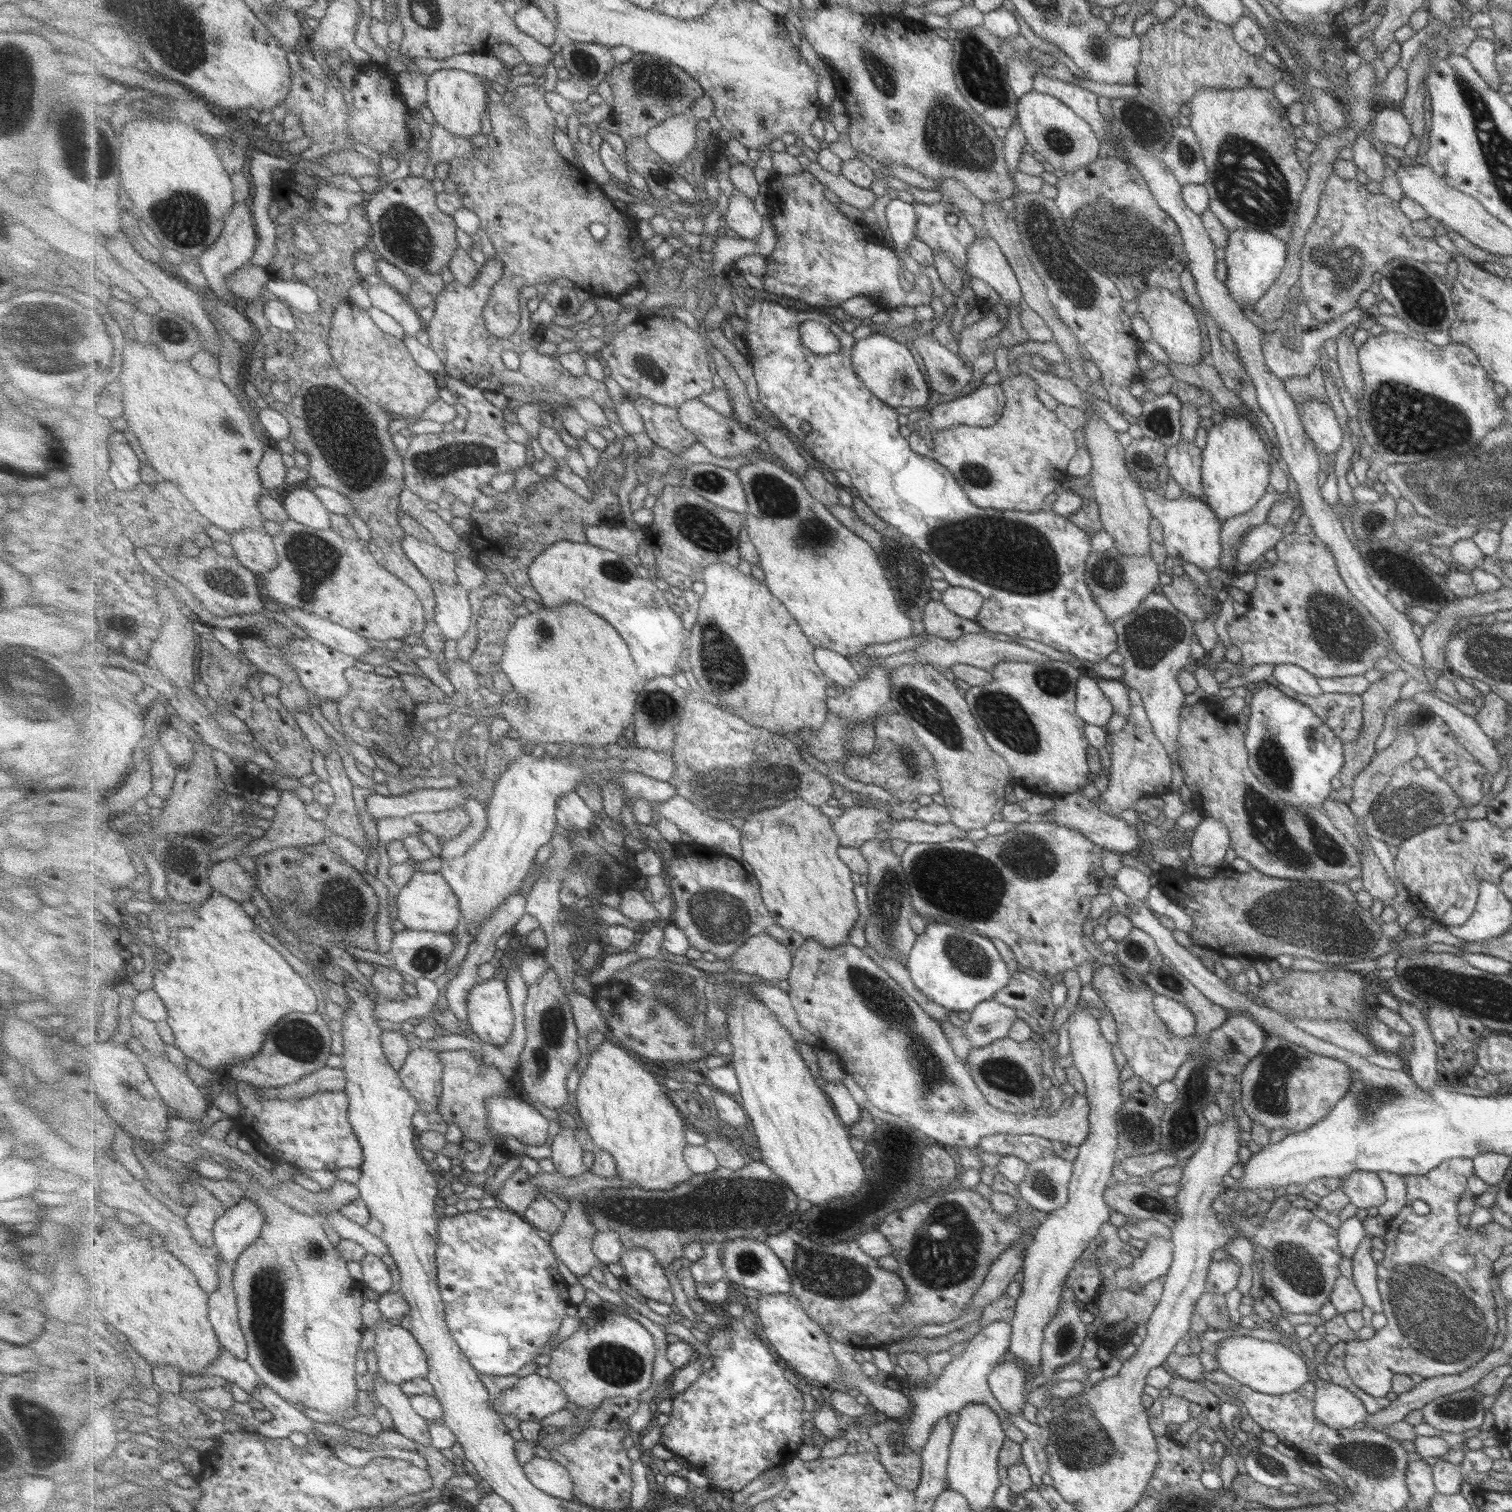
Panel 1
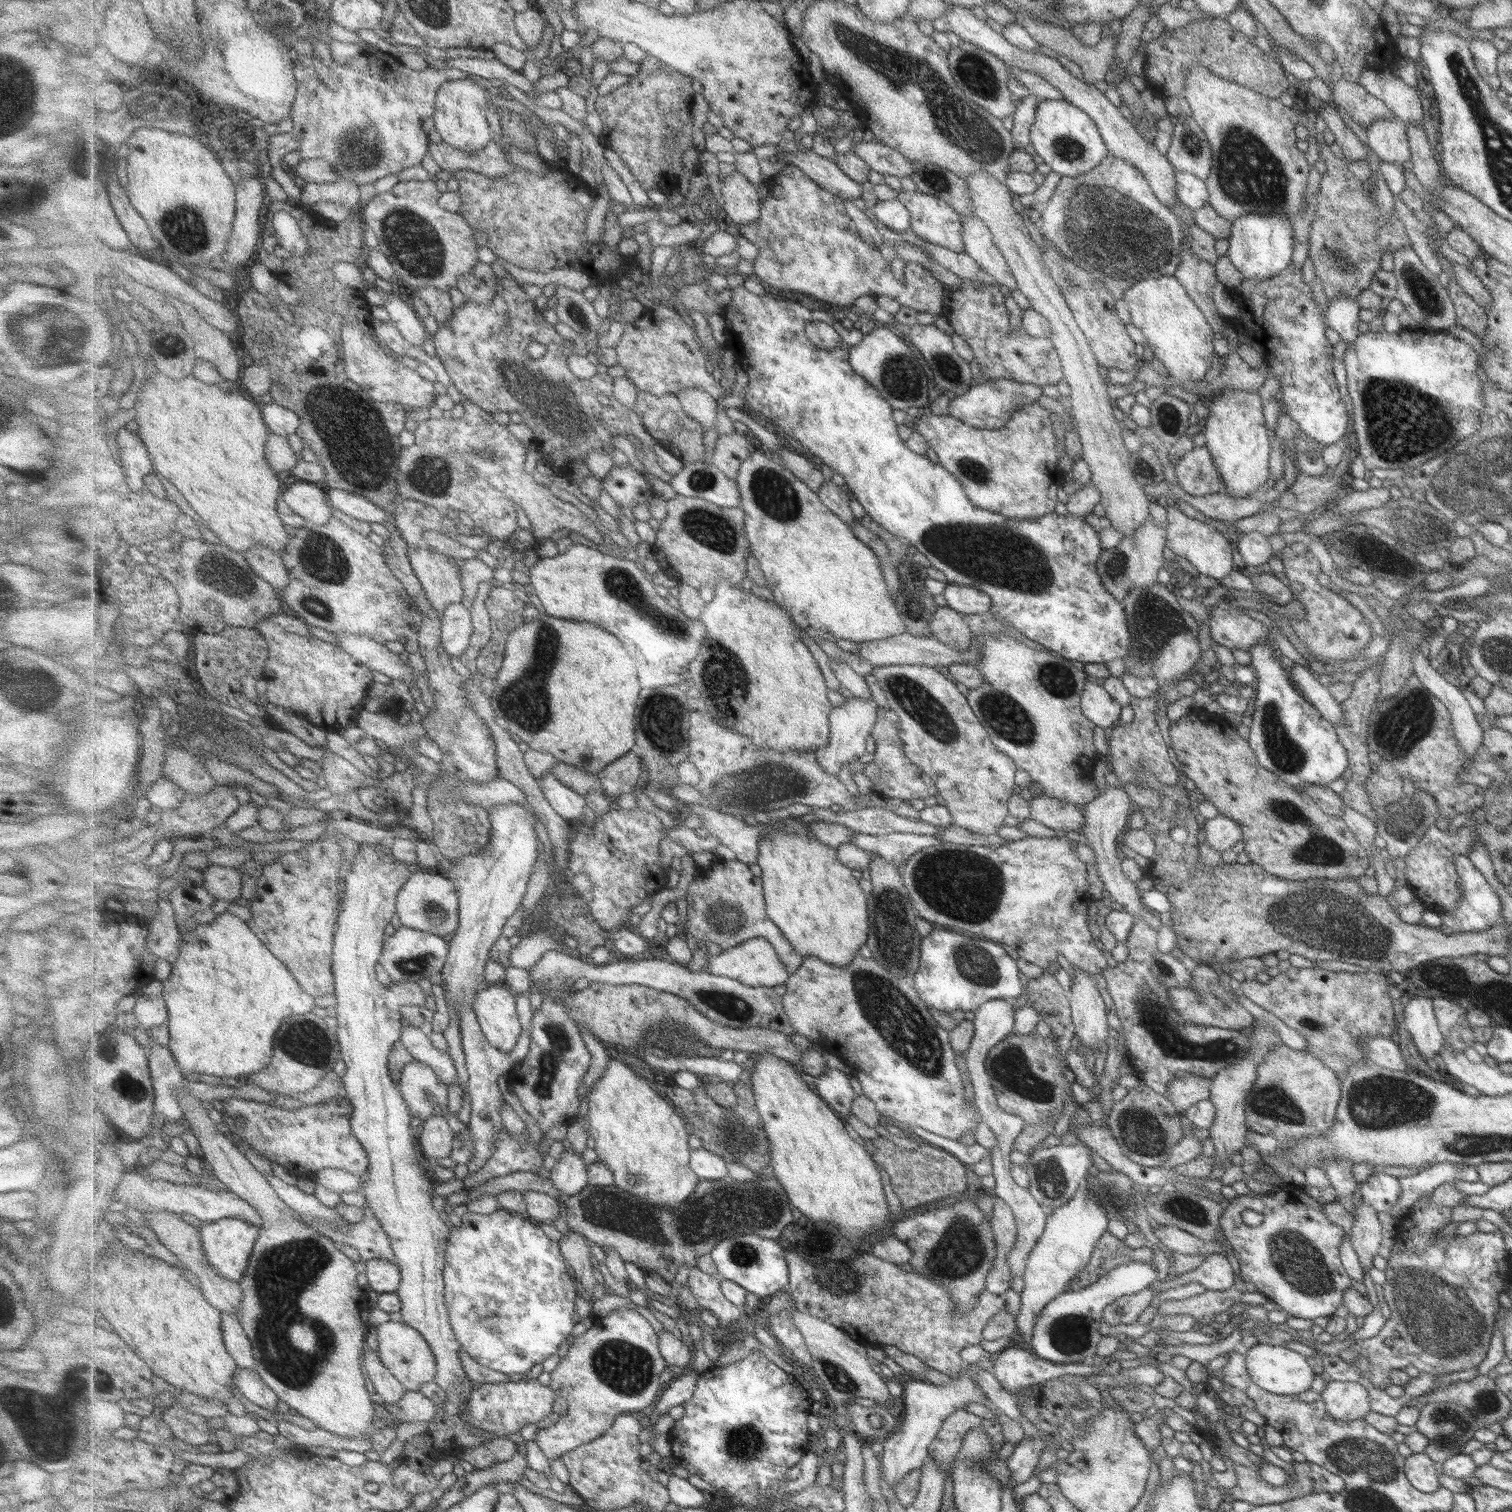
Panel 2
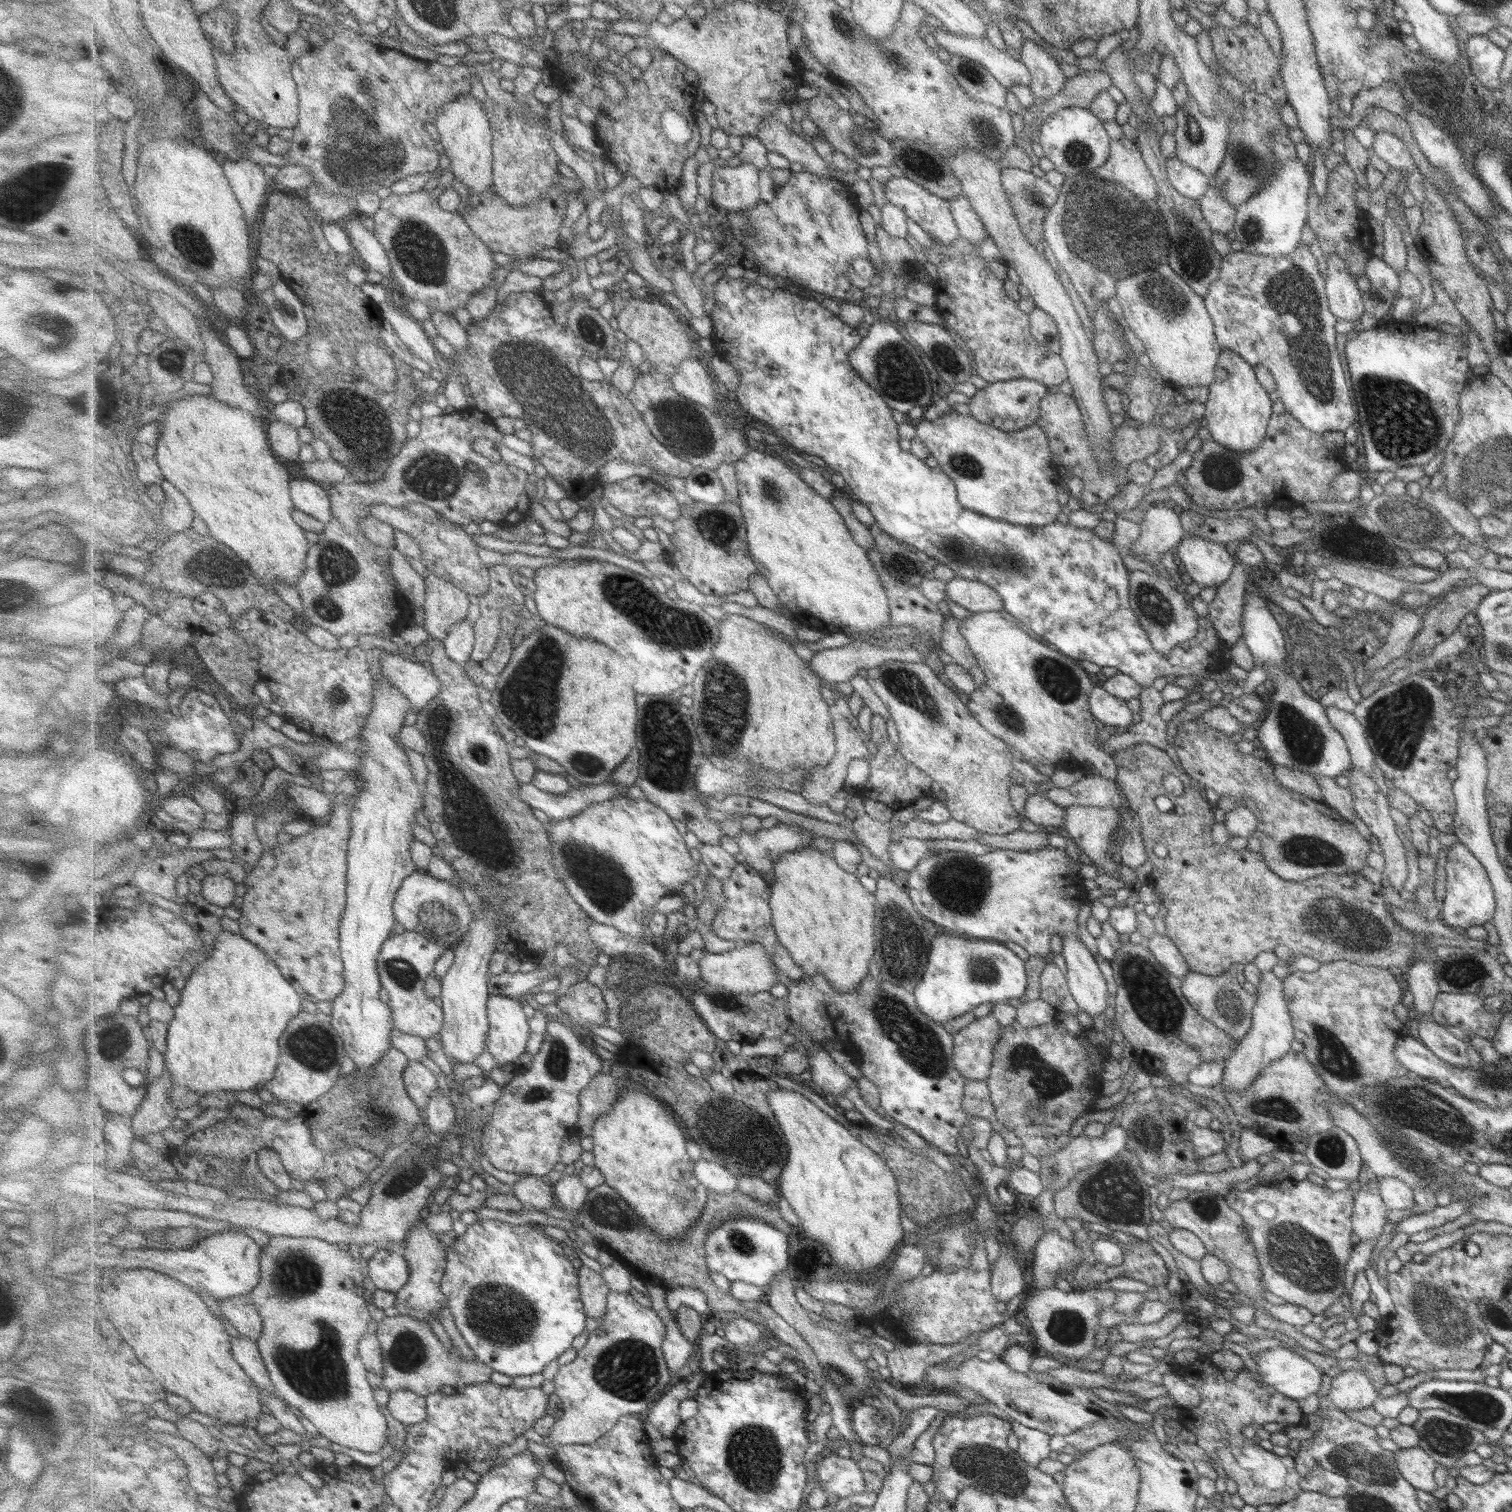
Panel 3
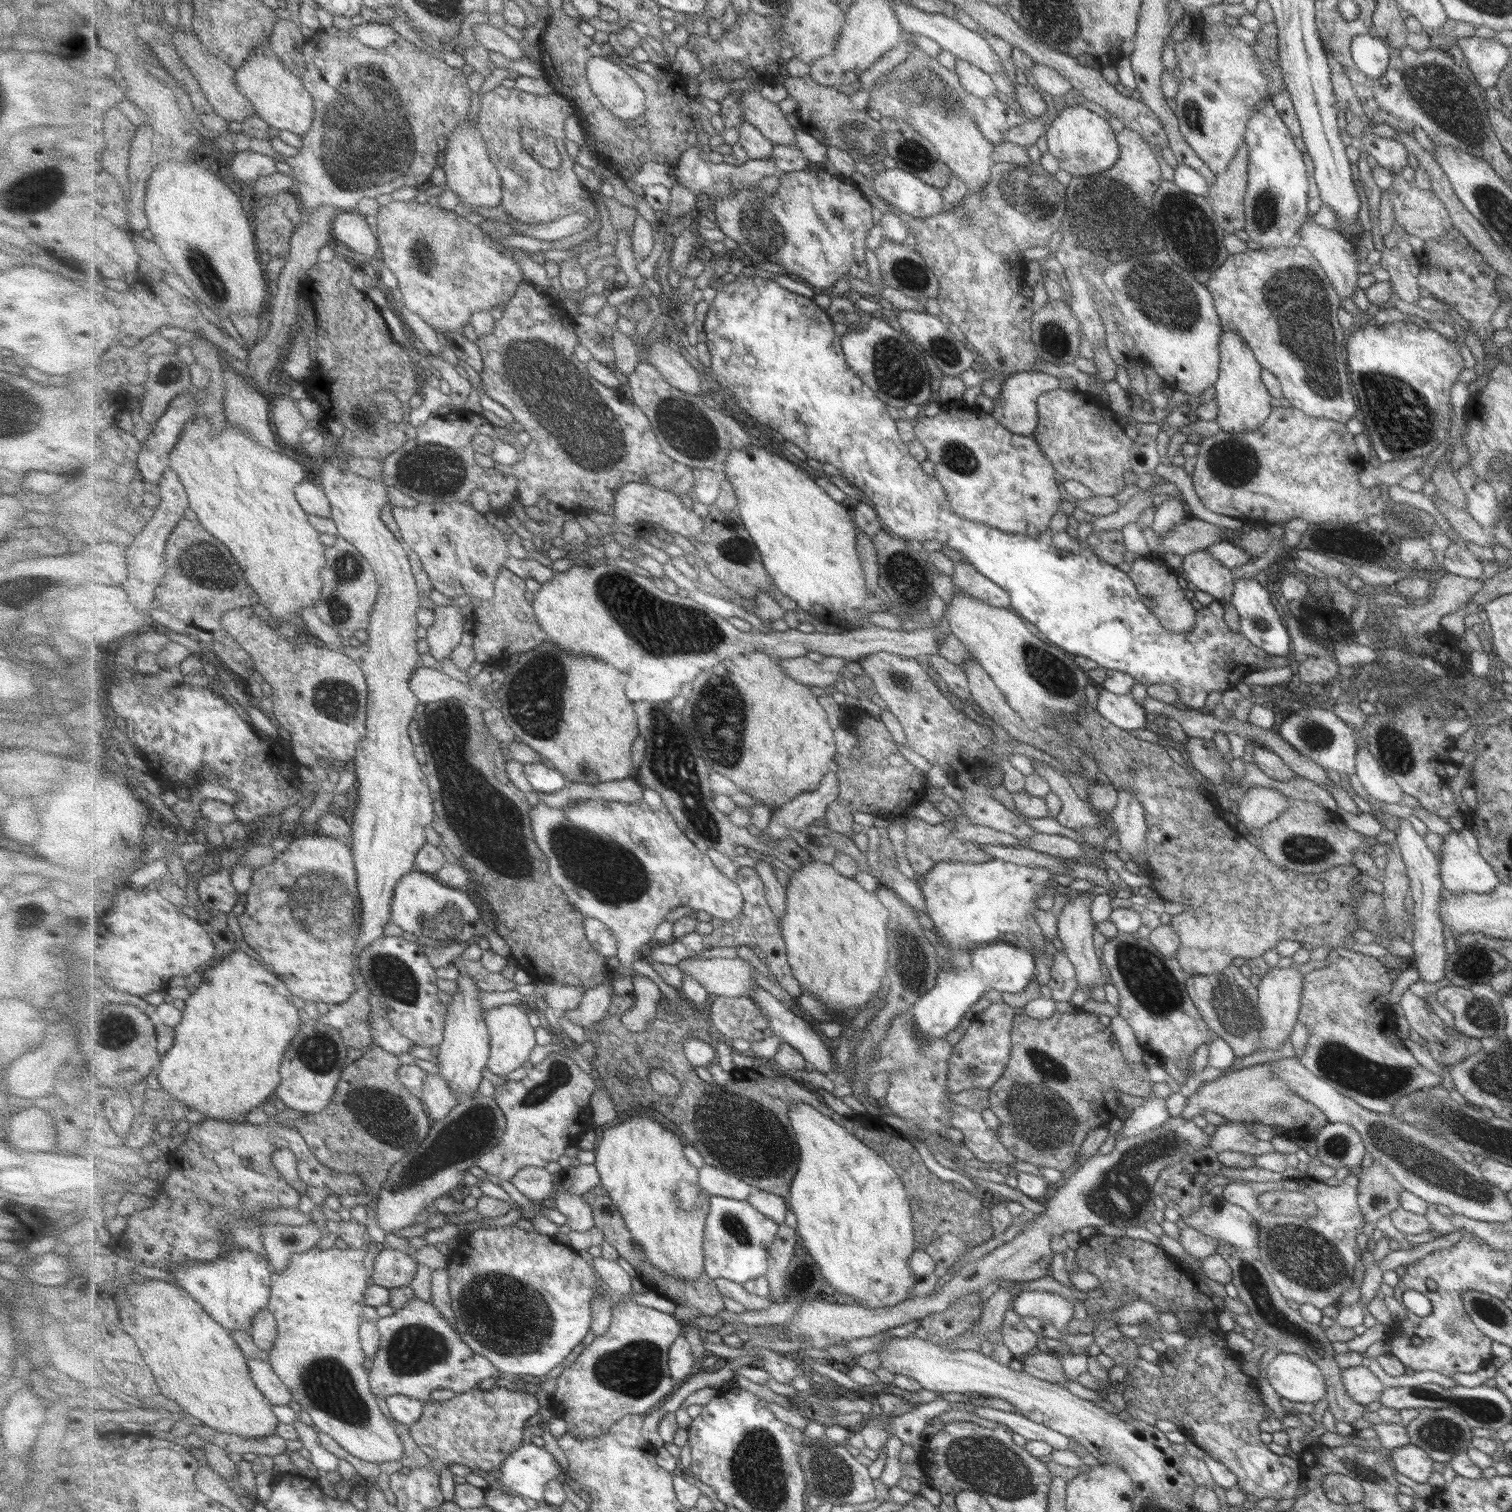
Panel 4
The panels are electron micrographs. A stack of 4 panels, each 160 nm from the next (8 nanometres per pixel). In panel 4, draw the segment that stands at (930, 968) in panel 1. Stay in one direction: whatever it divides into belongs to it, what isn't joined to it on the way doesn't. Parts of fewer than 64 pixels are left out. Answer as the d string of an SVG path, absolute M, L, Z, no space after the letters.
M1008 942L991 943L968 952L970 968L961 970L951 966L951 971L940 971L936 987L922 996L913 1006L912 1015L920 1038L946 1038L963 1020L966 1012L983 998L985 992L997 990L1017 994L1021 992L1035 974L1033 956L1021 947L1009 946Z

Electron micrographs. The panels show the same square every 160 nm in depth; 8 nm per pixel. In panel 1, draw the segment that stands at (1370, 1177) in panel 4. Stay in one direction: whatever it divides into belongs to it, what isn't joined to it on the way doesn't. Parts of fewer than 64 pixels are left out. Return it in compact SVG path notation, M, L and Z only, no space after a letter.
M1365 1233L1361 1244L1357 1246L1353 1256L1350 1258L1352 1264L1352 1283L1361 1296L1363 1306L1369 1308L1373 1313L1382 1312L1380 1292L1376 1287L1377 1263L1371 1258L1372 1236Z

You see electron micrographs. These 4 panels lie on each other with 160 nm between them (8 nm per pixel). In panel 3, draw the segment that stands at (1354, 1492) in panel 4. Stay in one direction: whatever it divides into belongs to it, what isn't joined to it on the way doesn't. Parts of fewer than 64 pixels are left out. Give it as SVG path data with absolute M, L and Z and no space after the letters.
M1197 1355L1189 1364L1178 1365L1171 1362L1171 1365L1171 1372L1195 1388L1199 1397L1197 1406L1189 1407L1187 1410L1187 1416L1195 1420L1193 1432L1190 1434L1191 1440L1223 1469L1226 1478L1231 1478L1235 1482L1237 1496L1244 1504L1255 1507L1259 1504L1279 1505L1293 1500L1299 1492L1319 1492L1337 1498L1349 1490L1350 1484L1342 1474L1329 1472L1316 1465L1307 1475L1301 1476L1293 1467L1294 1458L1288 1455L1275 1456L1271 1451L1267 1452L1260 1448L1255 1439L1249 1440L1241 1435L1243 1427L1249 1424L1298 1424L1303 1413L1297 1401L1257 1382L1252 1375L1245 1372L1237 1374L1234 1379L1226 1380L1221 1375L1221 1370L1213 1366L1206 1356Z

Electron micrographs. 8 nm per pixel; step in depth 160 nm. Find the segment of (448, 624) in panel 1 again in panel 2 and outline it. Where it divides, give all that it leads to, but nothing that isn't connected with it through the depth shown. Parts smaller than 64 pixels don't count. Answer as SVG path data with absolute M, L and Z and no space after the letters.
M457 602L449 606L441 618L442 645L450 656L460 658L469 648L474 631L471 611Z

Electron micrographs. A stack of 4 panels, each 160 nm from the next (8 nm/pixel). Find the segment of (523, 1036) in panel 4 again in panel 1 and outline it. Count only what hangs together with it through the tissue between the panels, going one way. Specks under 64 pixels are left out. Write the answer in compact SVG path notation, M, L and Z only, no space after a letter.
M501 976L471 990L468 1011L472 1030L481 1041L495 1047L505 1046L512 1038L514 1010L508 984Z

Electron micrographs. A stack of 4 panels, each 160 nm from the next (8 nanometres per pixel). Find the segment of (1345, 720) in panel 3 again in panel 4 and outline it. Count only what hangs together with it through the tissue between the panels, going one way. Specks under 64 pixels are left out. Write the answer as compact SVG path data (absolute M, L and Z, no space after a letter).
M1365 740L1359 741L1353 762L1353 773L1368 796L1379 802L1385 802L1385 804L1399 804L1404 792L1389 775L1382 772L1379 762L1371 756L1370 750L1366 748Z

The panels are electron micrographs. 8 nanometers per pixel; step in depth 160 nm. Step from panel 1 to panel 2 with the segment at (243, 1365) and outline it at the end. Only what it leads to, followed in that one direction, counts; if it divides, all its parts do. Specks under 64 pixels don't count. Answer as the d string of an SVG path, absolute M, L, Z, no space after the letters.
M240 1368L234 1376L238 1391L249 1401L265 1408L270 1412L277 1412L280 1398L277 1393L265 1384L261 1375L256 1370Z

